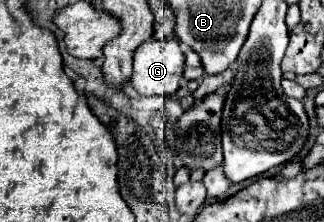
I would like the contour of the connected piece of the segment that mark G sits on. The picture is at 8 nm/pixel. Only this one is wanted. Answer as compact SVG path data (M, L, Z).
M175 38L147 40L135 50L131 84L141 96L167 96L179 88L183 52Z

